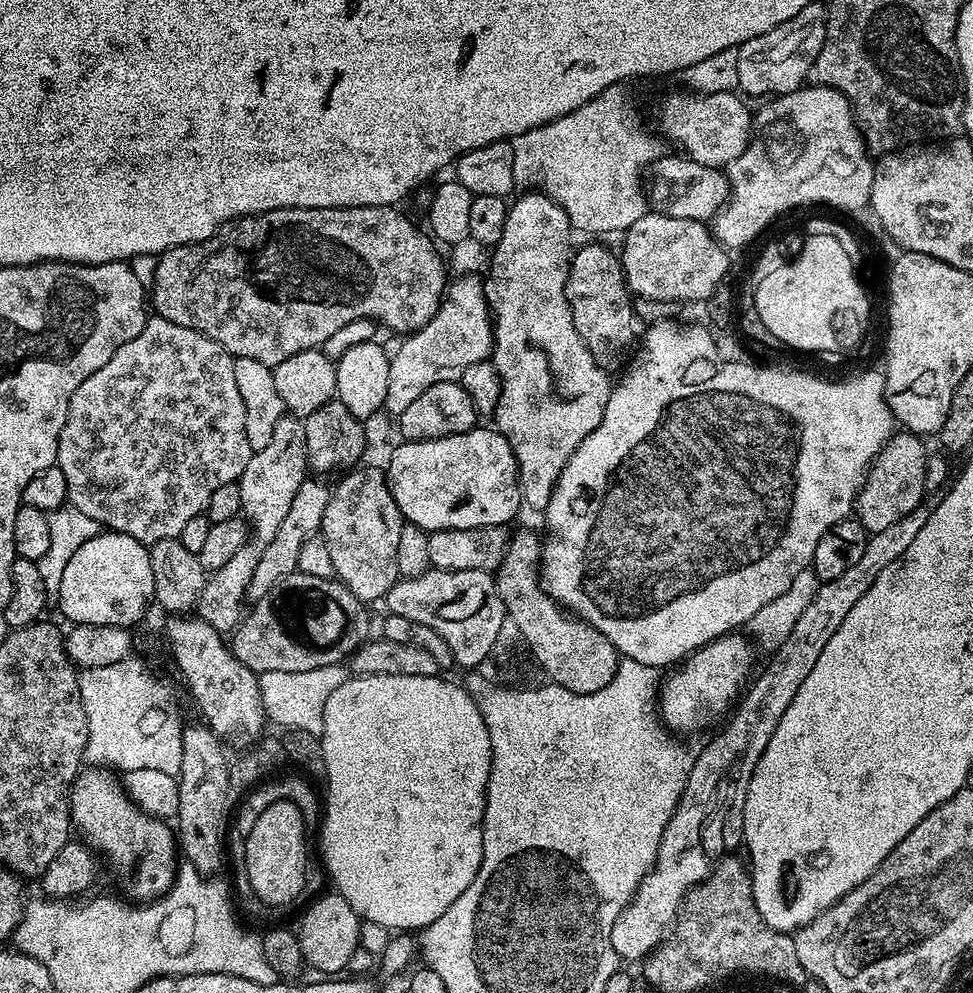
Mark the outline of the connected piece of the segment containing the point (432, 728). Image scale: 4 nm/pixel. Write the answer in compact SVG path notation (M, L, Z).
M353 675L326 698L324 707L325 726L320 736L320 745L324 751L323 775L328 776L328 797L322 800L322 823L320 831L320 852L324 855L324 864L332 875L335 891L365 921L377 924L380 928L392 930L423 930L433 924L474 882L478 866L482 862L482 830L484 829L484 807L488 793L488 779L492 765L492 747L486 722L478 710L475 700L468 689L459 683L451 684L443 675L430 678L406 678L405 676L357 676Z

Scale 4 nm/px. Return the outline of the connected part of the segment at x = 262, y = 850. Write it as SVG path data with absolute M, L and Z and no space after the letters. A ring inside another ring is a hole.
M274 802L258 814L254 830L243 837L244 872L252 892L264 904L272 908L284 908L292 904L304 892L308 880L308 840L304 837L306 825L294 802Z

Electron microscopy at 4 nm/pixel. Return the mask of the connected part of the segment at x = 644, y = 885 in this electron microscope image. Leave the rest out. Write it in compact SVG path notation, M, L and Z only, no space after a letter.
M927 507L915 508L913 512L906 514L906 518L898 518L894 526L886 526L886 530L871 533L862 558L858 558L858 562L854 562L850 570L838 574L838 578L821 583L810 606L802 610L794 630L790 630L786 642L782 642L769 655L772 657L761 670L760 677L758 672L741 695L734 711L727 717L728 725L701 752L695 753L696 761L688 775L682 798L662 834L656 865L644 877L632 900L620 911L614 922L610 942L621 961L640 962L652 953L666 939L672 925L676 923L685 894L701 884L712 871L714 860L708 857L708 852L704 849L704 832L721 836L728 848L741 847L744 838L744 807L750 778L754 774L754 766L758 766L758 758L762 758L762 750L766 750L774 730L778 730L782 714L786 714L790 702L794 702L794 694L798 694L802 682L806 682L810 670L814 670L814 662L818 662L826 642L834 638L846 614L850 614L850 610L854 610L858 603L858 598L862 598L862 594L866 594L866 590L874 586L874 578L878 578L878 574L882 574L882 570L890 566L890 562L898 562L898 558L906 554L910 542L918 538L918 530L926 526L928 513Z

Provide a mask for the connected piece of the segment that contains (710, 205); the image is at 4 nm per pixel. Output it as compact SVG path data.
M683 154L675 155L660 155L647 173L646 195L649 205L670 218L711 221L728 201L727 175L719 168L702 166L702 162L694 162Z

